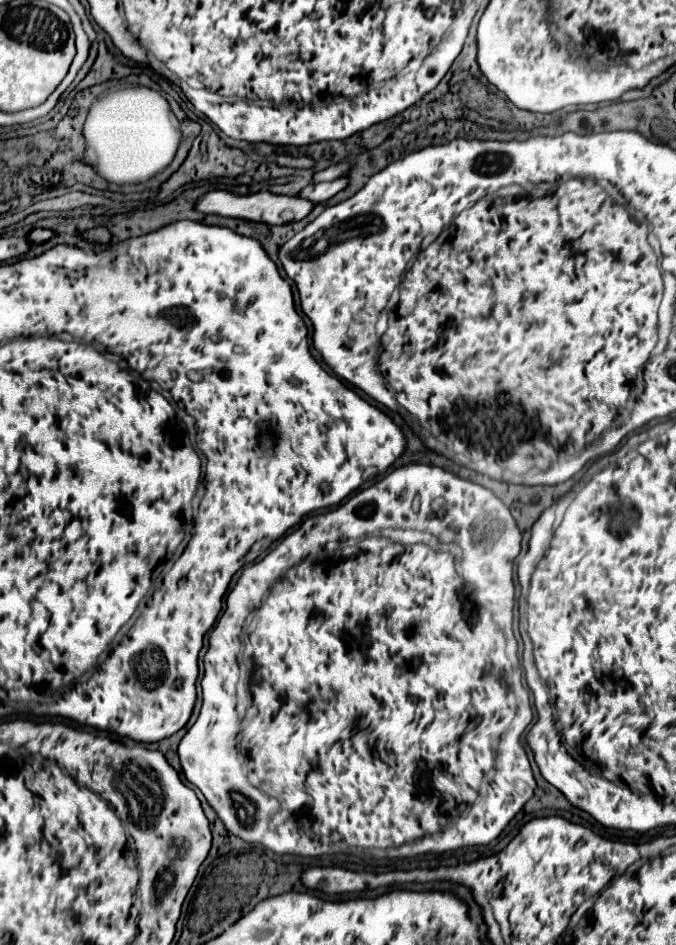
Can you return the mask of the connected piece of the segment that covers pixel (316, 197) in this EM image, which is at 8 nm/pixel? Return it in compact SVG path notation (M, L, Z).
M339 178L333 182L319 182L319 184L309 184L307 188L303 188L301 196L313 200L313 202L325 202L329 198L333 198L337 192L345 190L349 184L347 178Z

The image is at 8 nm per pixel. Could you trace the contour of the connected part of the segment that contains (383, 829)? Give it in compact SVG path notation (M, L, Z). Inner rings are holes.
M409 464L391 472L381 482L365 490L359 490L357 494L347 498L343 504L339 504L335 510L305 518L301 526L295 532L291 532L265 558L243 569L237 584L227 596L224 614L220 616L213 632L209 634L209 648L203 660L205 672L201 680L203 708L197 722L179 744L179 758L181 758L181 766L187 780L205 794L205 798L215 808L217 816L223 820L229 832L233 832L235 836L247 842L263 844L265 848L277 854L321 856L321 854L344 853L353 856L355 854L360 858L364 855L366 857L372 848L399 848L407 842L413 842L429 834L433 844L425 844L423 848L425 852L447 852L447 850L457 850L463 846L485 846L501 834L501 830L523 808L523 804L533 796L533 790L535 790L535 778L533 778L527 754L521 746L521 734L533 720L531 694L525 684L522 663L518 657L518 642L512 628L513 610L516 605L513 560L521 552L521 532L519 532L519 538L515 538L517 532L509 530L511 528L509 524L513 524L513 520L509 518L511 514L507 514L505 510L507 510L505 504L501 504L497 496L493 496L490 490L481 488L479 484L463 480L437 466ZM435 498L445 498L449 504L449 516L447 518L441 516L437 524L433 526L433 528L449 528L447 536L455 536L455 538L447 542L475 544L475 550L491 550L491 566L483 570L483 580L471 584L471 600L475 606L471 614L467 614L467 610L463 608L463 600L461 600L463 580L455 572L453 556L445 552L435 554L429 546L417 544L417 546L403 548L401 544L395 544L387 538L367 538L367 534L377 532L381 528L389 528L389 524L391 528L407 528L407 526L413 526L413 522L431 518L431 502ZM256 608L253 620L250 621L248 614ZM241 662L247 668L245 674L249 678L247 688L251 696L245 718L237 710L237 680L241 676L241 670L239 670L243 666ZM241 756L247 758L243 766L241 766Z

